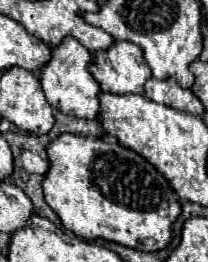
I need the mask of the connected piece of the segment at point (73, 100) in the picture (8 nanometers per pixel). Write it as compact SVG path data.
M66 37L58 47L52 49L50 63L42 69L42 89L48 103L66 115L82 117L82 119L98 119L100 115L100 83L90 73L90 65L94 63L94 55L74 37Z

